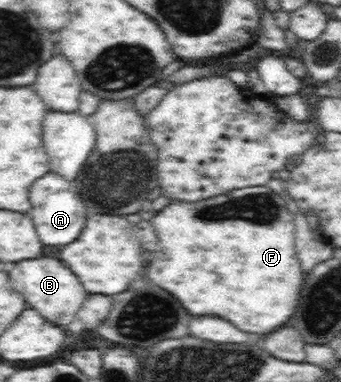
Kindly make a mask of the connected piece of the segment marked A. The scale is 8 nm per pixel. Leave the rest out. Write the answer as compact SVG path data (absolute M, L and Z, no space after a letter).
M46 173L30 187L30 202L32 208L27 214L33 220L43 245L49 245L49 247L68 246L82 234L85 221L88 218L89 207L81 201L73 181L67 181L55 173Z

